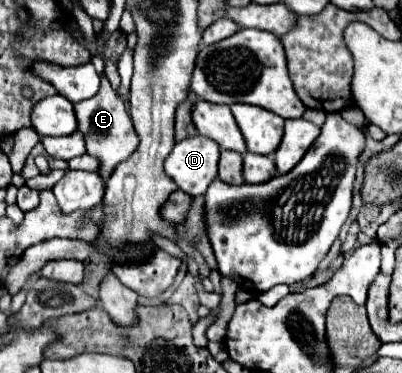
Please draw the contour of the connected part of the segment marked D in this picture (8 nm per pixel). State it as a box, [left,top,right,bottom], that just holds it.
[165,135,219,197]

